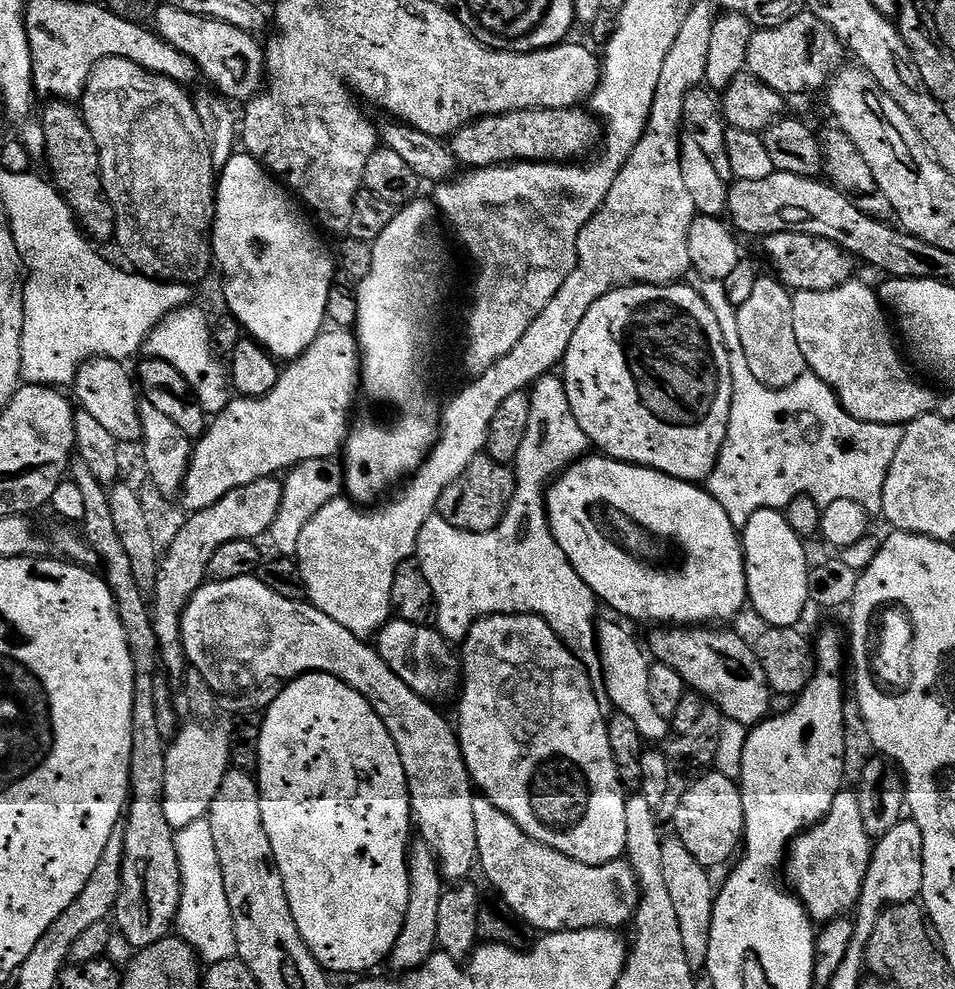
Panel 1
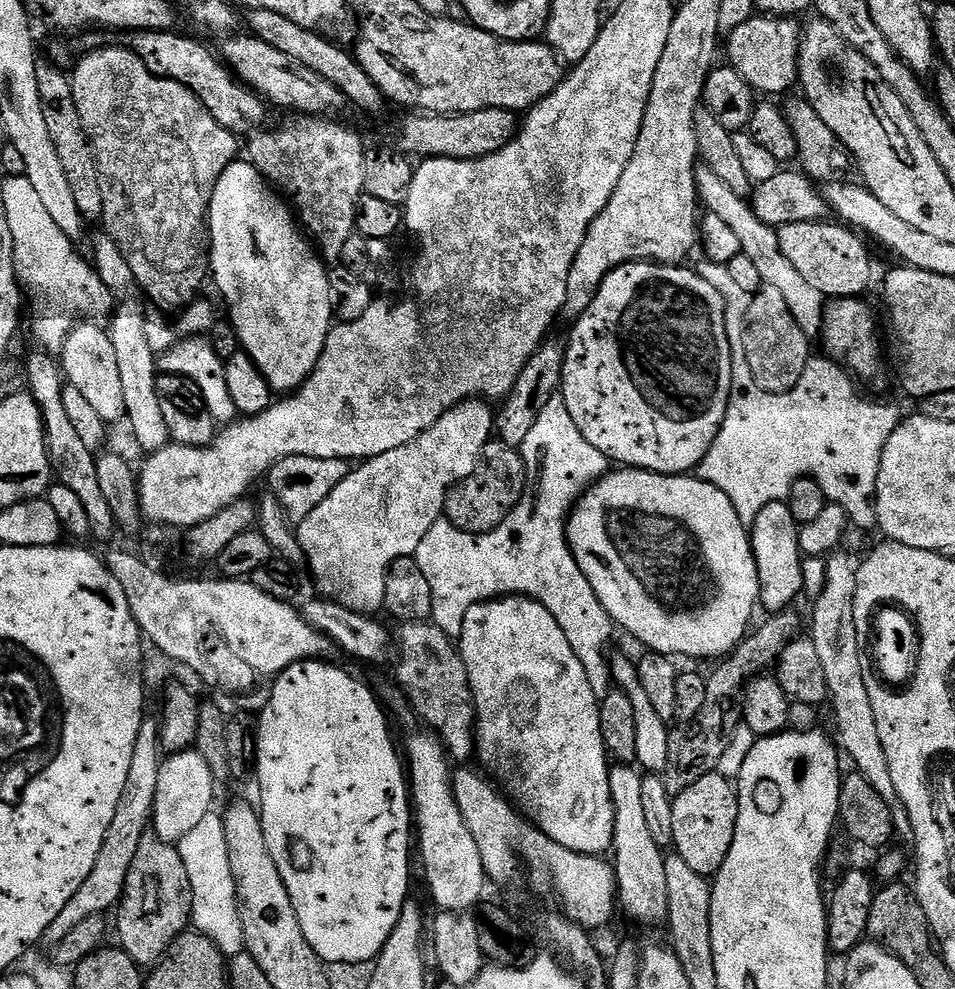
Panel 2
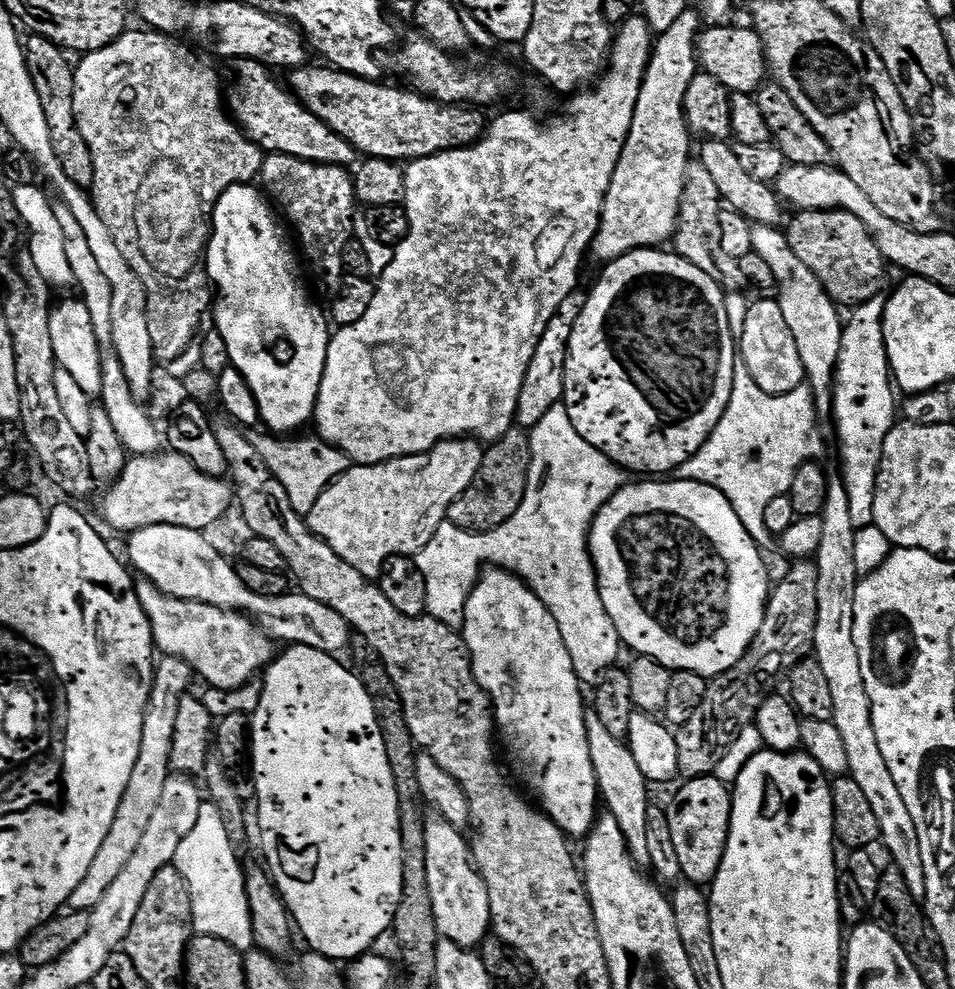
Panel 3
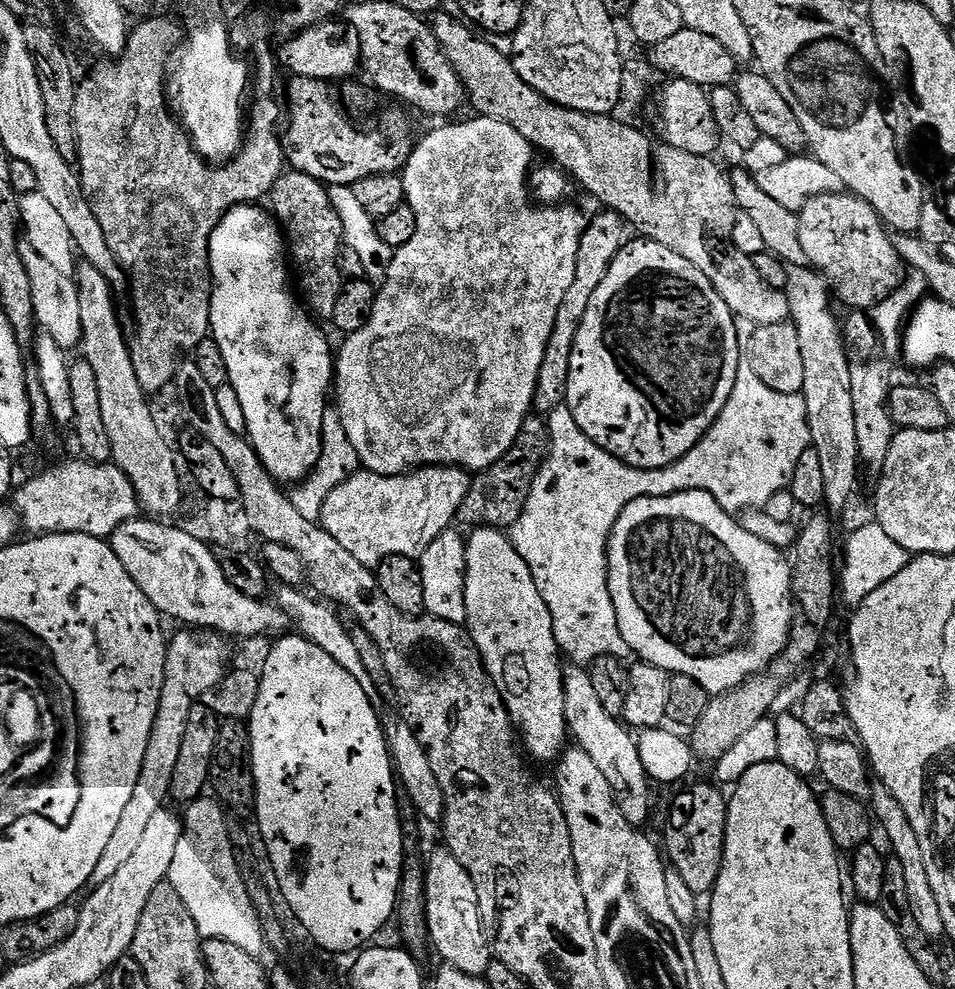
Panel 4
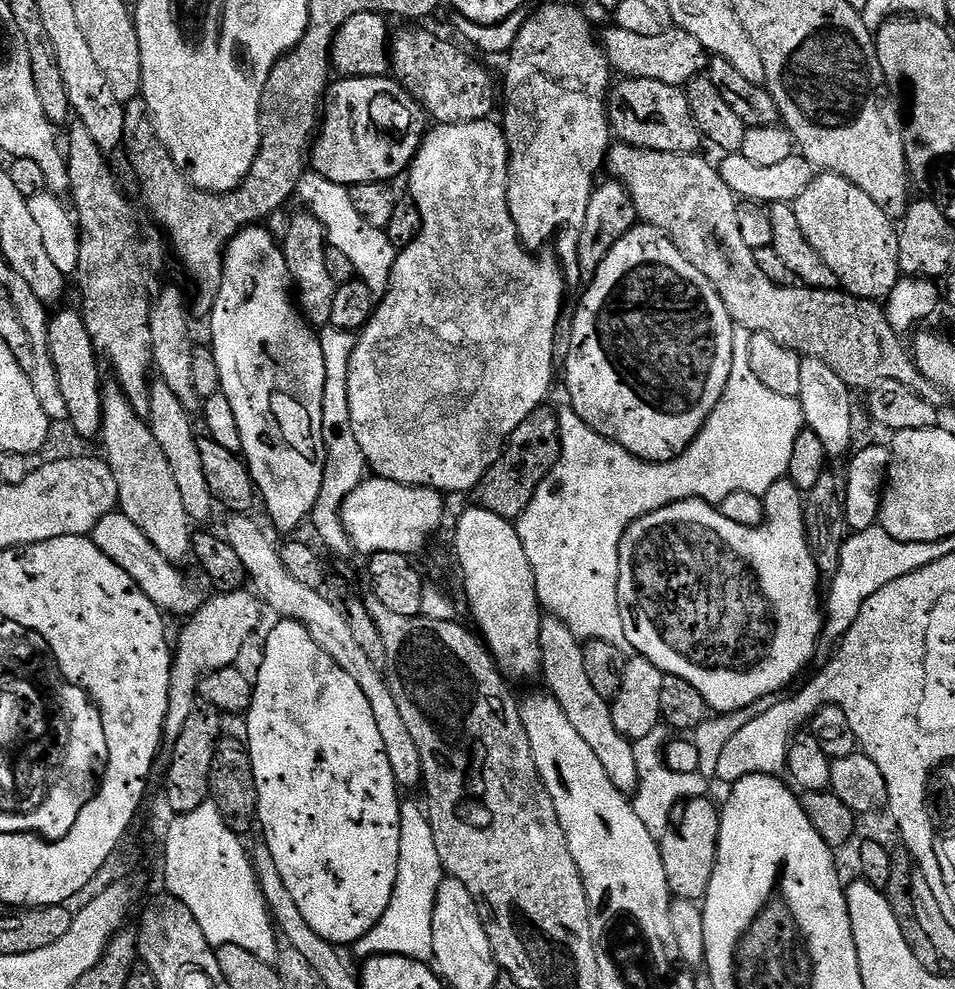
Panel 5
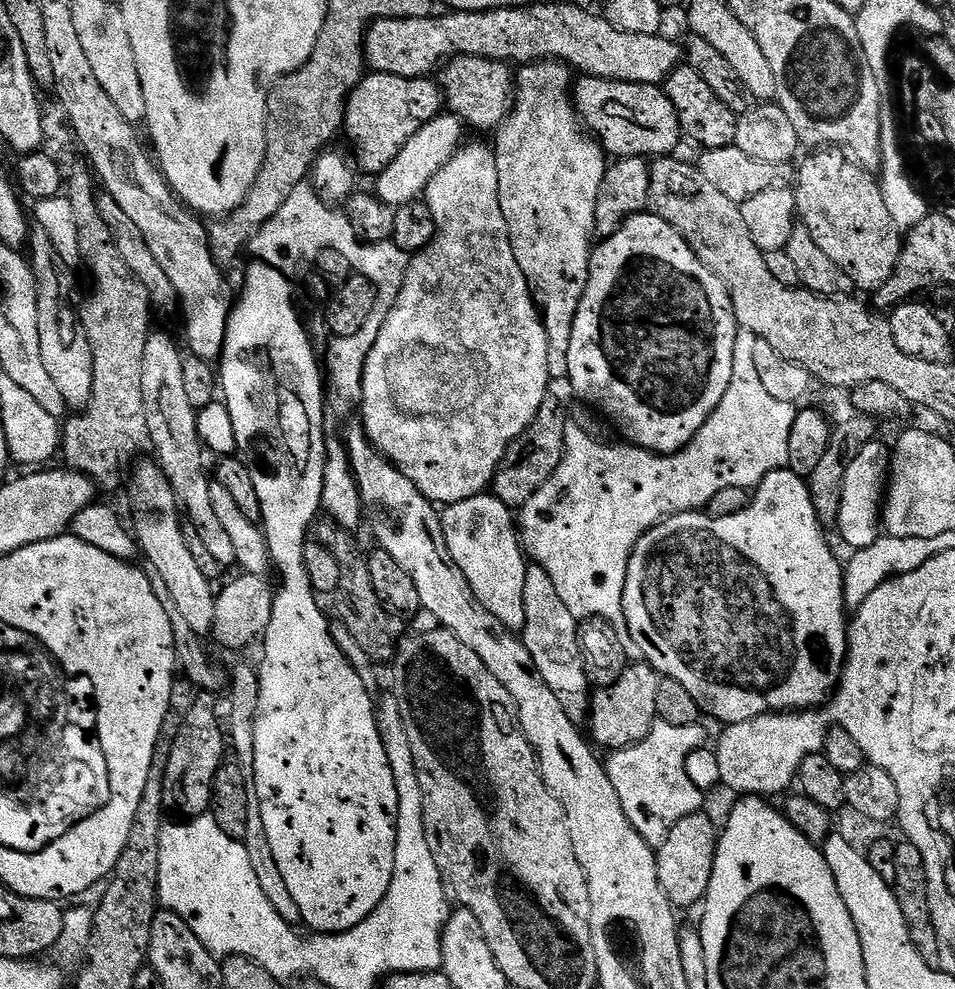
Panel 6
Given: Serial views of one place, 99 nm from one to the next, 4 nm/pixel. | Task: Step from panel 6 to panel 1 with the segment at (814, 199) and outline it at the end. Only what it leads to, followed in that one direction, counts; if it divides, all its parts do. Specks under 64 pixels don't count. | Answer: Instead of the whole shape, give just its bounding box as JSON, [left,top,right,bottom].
[763,232,853,293]

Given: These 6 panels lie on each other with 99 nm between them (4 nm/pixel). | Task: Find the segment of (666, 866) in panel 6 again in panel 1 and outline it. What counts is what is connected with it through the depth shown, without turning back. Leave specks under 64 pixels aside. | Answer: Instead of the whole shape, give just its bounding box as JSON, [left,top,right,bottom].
[674,770,744,870]

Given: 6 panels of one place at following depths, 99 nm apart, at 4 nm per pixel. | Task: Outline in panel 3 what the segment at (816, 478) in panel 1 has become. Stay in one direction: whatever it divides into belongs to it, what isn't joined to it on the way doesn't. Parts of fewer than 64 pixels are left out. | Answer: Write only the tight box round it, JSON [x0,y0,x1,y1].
[675,298,898,546]

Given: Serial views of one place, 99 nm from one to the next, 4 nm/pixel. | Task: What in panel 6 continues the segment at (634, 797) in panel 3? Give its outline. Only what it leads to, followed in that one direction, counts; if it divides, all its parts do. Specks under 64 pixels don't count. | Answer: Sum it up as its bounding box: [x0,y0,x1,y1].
[522,566,590,725]

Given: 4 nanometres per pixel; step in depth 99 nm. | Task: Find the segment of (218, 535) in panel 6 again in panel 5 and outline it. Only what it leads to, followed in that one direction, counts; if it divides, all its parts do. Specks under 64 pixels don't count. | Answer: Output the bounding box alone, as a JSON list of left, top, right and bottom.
[146,383,217,521]

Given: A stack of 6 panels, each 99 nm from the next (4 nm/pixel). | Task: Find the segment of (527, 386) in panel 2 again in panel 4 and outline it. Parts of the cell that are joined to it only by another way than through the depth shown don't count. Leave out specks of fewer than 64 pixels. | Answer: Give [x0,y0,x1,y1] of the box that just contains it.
[533,210,634,413]

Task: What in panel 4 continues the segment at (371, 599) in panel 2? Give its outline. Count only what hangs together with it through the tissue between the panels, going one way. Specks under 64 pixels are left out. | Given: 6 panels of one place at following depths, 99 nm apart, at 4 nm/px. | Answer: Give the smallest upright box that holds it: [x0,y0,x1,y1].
[319,464,472,569]

